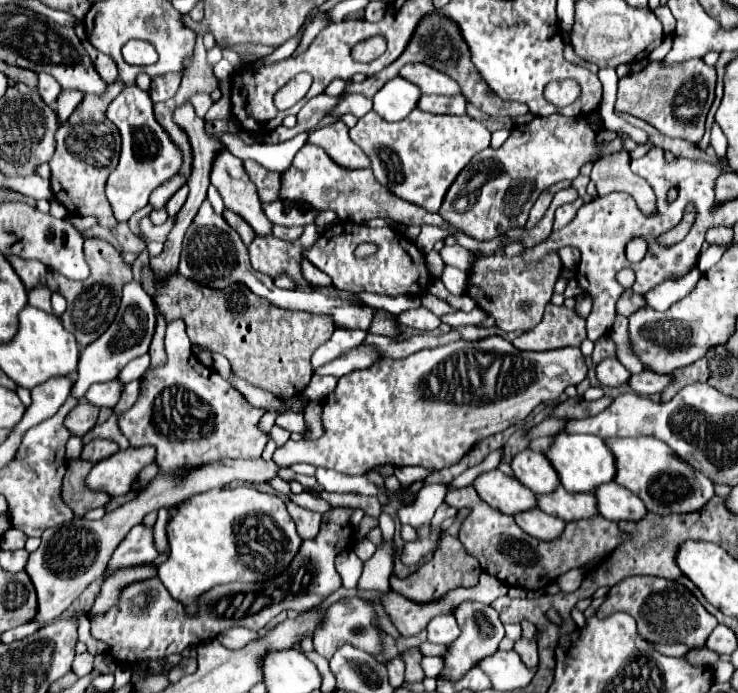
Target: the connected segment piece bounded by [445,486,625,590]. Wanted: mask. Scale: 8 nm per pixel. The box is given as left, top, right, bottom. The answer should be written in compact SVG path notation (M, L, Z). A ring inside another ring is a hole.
M471 486L451 490L445 496L445 502L449 502L451 506L459 506L459 508L465 506L471 510L459 530L459 540L465 546L467 554L477 558L485 572L489 570L489 574L497 576L499 580L507 582L509 586L521 586L525 590L543 588L549 582L557 580L561 574L569 572L571 568L583 568L591 560L597 560L603 554L615 550L619 546L619 542L623 542L623 538L625 538L625 534L619 534L617 522L601 518L601 516L591 516L585 520L567 522L563 534L559 538L555 538L553 542L537 540L537 538L525 534L515 524L513 516L501 514L501 512L493 510L491 506L487 506L475 494L475 490ZM499 558L509 558L509 562L503 564L503 562L499 562Z

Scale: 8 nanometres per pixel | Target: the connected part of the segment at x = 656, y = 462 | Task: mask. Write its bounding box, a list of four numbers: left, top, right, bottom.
[603,436,713,514]

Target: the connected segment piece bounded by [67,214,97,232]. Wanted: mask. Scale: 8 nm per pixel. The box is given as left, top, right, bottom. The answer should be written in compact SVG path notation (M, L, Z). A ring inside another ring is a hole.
M67 216L69 218L69 222L79 230L79 232L83 232L83 230L87 230L87 228L91 228L91 226L95 226L97 222L95 222L95 218L91 218L91 216Z

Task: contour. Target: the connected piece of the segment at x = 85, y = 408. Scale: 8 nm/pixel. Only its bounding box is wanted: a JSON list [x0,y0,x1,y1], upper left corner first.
[63,402,99,436]

